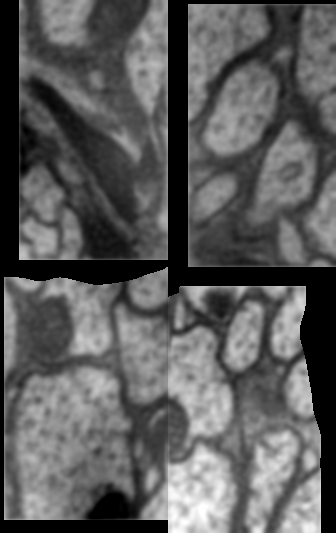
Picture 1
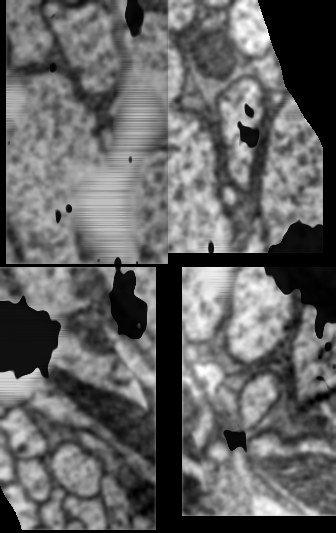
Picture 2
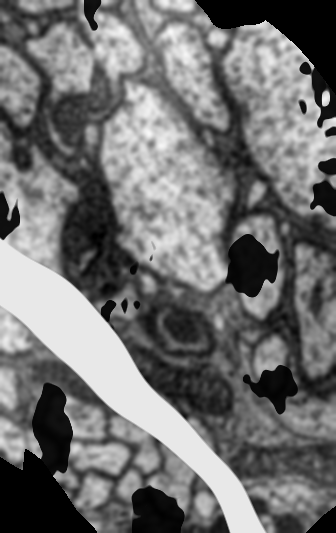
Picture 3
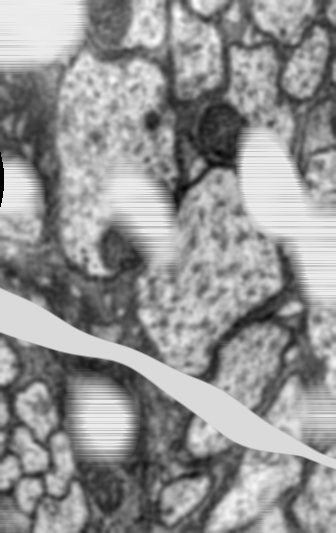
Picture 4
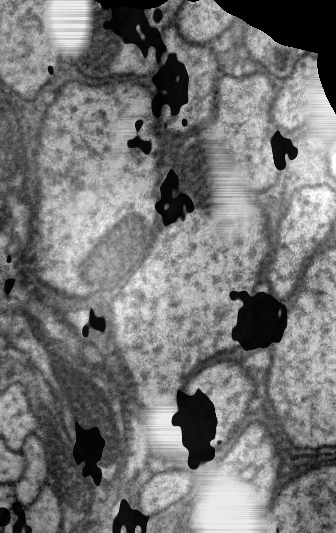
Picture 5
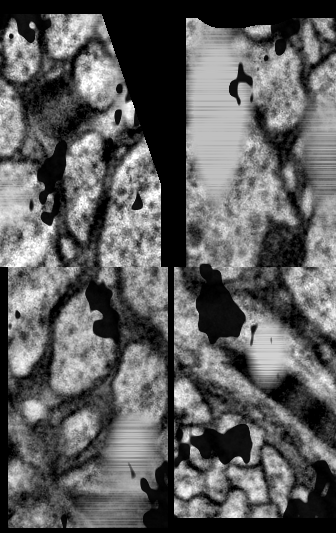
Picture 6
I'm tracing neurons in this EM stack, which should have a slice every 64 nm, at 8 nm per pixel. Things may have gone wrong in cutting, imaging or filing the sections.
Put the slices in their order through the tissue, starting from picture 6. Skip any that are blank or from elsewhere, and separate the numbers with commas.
6, 2, 1, 5, 4, 3

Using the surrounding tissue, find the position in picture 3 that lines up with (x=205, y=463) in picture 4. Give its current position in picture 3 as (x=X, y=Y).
(x=269, y=316)

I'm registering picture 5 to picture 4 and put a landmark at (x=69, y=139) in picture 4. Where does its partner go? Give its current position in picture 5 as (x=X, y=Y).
(x=48, y=172)

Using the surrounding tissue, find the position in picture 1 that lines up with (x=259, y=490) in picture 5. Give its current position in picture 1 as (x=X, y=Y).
(x=300, y=188)

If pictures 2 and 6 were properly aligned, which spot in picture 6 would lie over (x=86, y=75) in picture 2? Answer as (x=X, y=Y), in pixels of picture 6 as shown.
(x=270, y=114)

